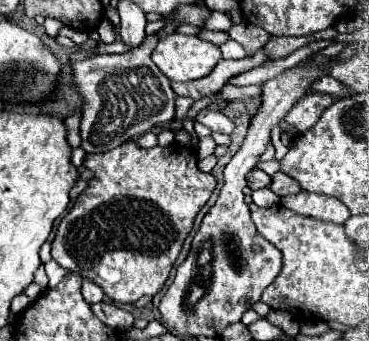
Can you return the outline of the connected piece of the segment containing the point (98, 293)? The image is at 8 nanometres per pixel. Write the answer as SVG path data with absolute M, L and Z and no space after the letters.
M84 280L82 282L82 298L88 304L96 304L96 302L102 302L104 294L102 294L102 288L98 284L94 284L92 280Z

